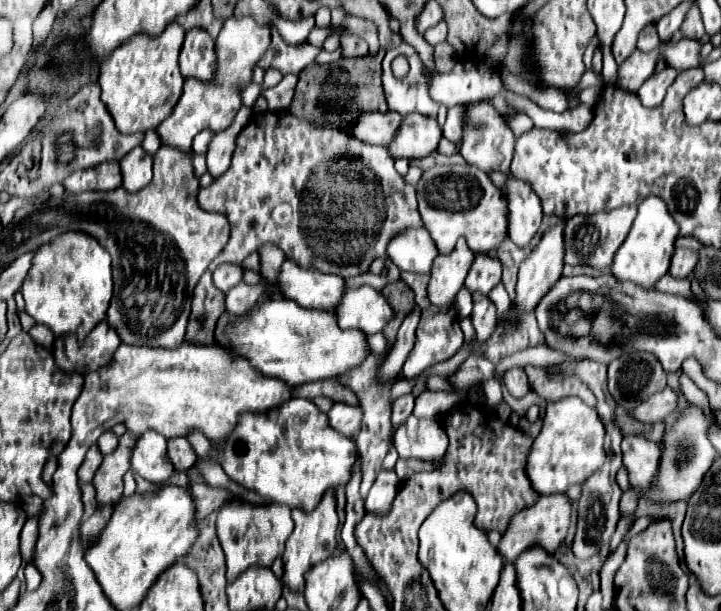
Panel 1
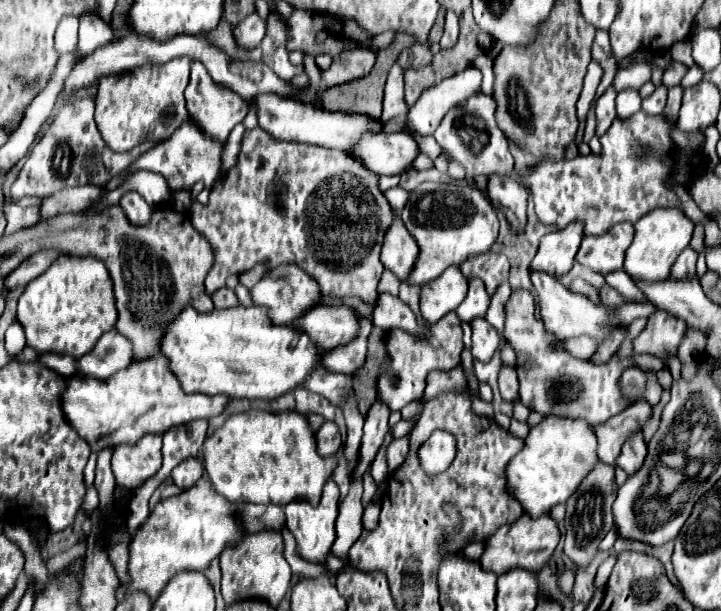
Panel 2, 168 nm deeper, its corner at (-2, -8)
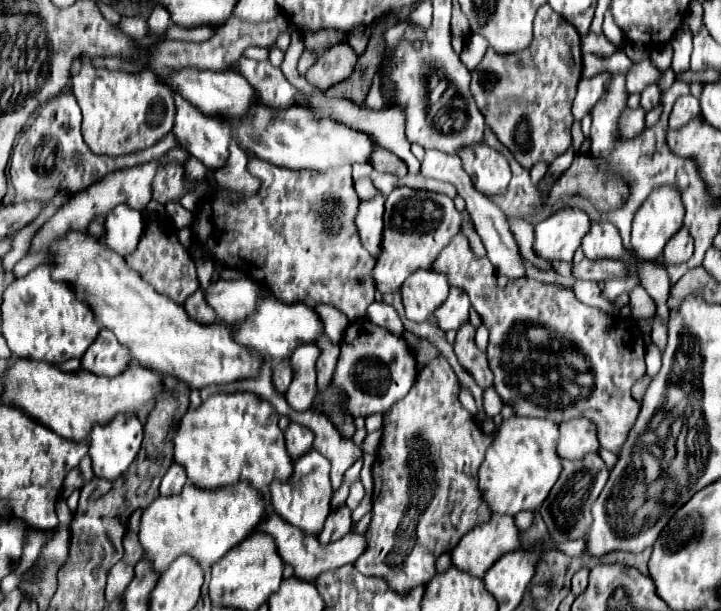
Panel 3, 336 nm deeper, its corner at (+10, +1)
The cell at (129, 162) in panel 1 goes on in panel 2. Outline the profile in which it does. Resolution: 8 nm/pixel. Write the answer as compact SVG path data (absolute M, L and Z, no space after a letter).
M140 194L122 196L120 206L122 206L126 218L130 220L130 224L134 224L134 226L146 226L152 218L152 212L154 212L154 208L148 206Z

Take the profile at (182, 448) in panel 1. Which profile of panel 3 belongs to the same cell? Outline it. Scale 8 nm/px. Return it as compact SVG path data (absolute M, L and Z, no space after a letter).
M172 463L168 473L164 475L162 479L162 485L160 485L160 495L178 495L184 487L184 483L188 481L188 475L184 471L184 467L180 467L178 463Z

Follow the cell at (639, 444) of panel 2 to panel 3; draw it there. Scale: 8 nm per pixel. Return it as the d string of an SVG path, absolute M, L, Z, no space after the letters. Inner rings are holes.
M462 233L456 235L448 247L444 247L444 251L436 257L432 267L436 271L446 273L452 287L460 287L470 295L472 307L480 313L482 323L488 327L490 331L488 361L490 369L494 371L494 387L498 395L504 399L504 403L512 405L516 415L544 417L554 423L568 421L568 409L574 409L574 413L590 417L596 423L602 449L618 455L640 411L640 405L632 399L632 385L646 375L646 363L644 363L646 343L642 339L642 331L638 329L636 321L630 317L610 319L602 311L588 311L596 307L580 303L572 289L540 283L528 277L510 281L506 287L500 289L496 285L496 271L488 261L488 257L476 257L474 251L468 247L468 239ZM538 321L558 321L558 327L554 325L546 327Z

